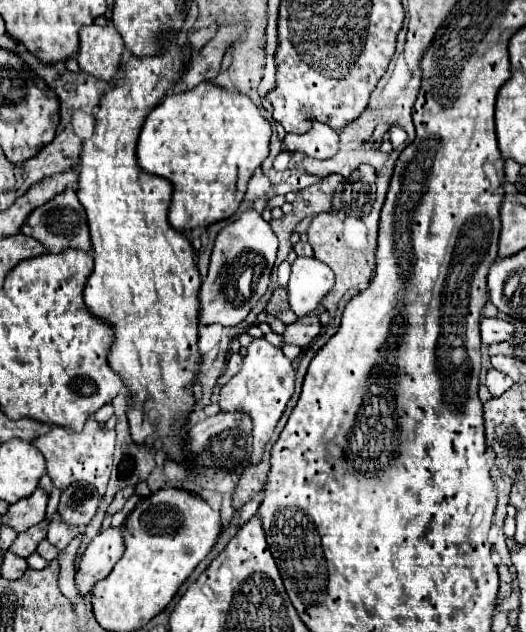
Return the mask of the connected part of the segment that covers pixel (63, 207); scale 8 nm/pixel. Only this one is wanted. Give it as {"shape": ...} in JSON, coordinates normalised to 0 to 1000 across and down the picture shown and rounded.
{"shape":[[[135,296],[127,302],[120,302],[105,318],[93,318],[89,324],[78,324],[74,331],[67,331],[51,343],[51,350],[44,356],[44,369],[78,381],[97,400],[120,400],[127,394],[169,397],[169,391],[173,391],[165,340],[162,340],[162,331],[154,328],[154,321],[146,315],[143,299],[135,299]]]}

